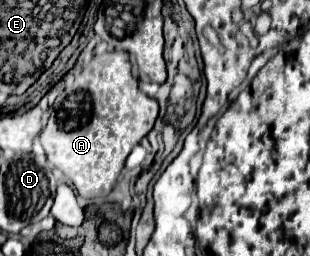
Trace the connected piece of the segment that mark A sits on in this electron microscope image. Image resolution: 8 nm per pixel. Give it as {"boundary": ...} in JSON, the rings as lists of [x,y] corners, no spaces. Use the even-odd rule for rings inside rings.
{"boundary":[[[106,52],[100,56],[94,56],[88,68],[84,68],[74,78],[74,82],[66,86],[62,94],[56,98],[48,124],[40,132],[40,142],[46,150],[48,160],[72,180],[80,196],[84,198],[108,196],[116,184],[120,170],[124,168],[126,156],[152,130],[156,116],[158,116],[158,102],[154,98],[148,98],[140,90],[138,80],[132,76],[132,64],[130,64],[128,54],[126,52]]]}

